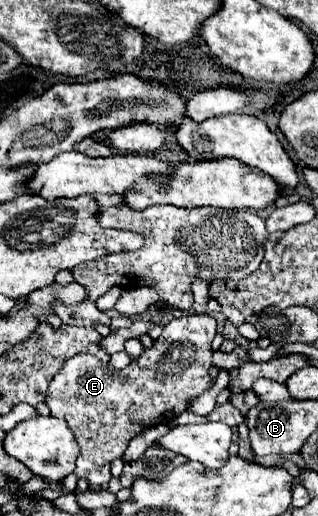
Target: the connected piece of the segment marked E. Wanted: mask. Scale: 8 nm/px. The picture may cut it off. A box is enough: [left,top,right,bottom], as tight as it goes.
[45,314,217,486]

